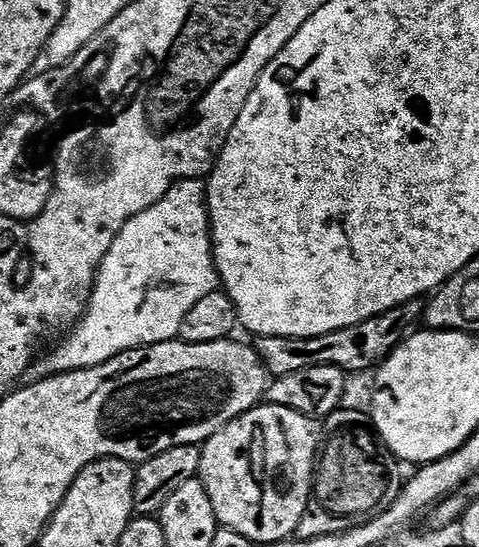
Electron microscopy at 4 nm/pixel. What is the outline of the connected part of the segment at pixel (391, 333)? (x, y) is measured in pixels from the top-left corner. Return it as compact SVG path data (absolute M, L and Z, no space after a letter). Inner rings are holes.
M410 299L400 307L389 309L377 317L369 317L357 325L337 329L333 333L321 333L317 337L273 337L265 335L254 340L253 346L263 358L268 372L278 377L285 373L297 373L317 365L339 367L344 373L370 371L403 342L405 336L422 320L423 299ZM414 323L416 323L414 325ZM411 327L411 328L410 328Z

